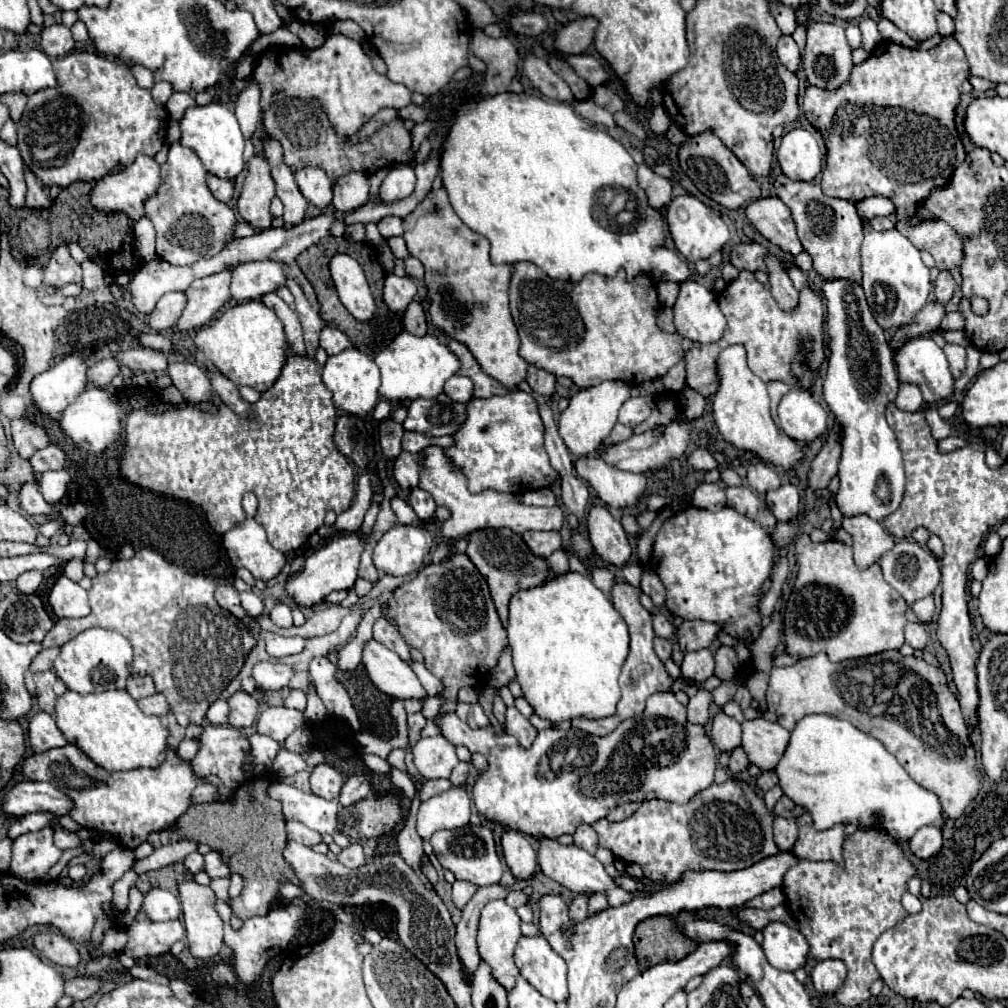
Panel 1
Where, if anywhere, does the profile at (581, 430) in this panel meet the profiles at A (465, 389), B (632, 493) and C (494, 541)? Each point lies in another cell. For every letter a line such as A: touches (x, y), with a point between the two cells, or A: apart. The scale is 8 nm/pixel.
A: apart
B: touches (585, 455)
C: apart

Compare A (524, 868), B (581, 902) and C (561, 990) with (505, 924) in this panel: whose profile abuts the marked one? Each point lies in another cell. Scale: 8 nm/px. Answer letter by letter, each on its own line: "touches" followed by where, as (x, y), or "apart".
A: apart
B: apart
C: touches (513, 956)

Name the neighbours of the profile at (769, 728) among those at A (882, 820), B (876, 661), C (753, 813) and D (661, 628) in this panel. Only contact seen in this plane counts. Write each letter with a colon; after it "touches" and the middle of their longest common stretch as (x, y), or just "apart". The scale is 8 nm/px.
A: touches (783, 751)
B: touches (783, 726)
C: apart
D: apart

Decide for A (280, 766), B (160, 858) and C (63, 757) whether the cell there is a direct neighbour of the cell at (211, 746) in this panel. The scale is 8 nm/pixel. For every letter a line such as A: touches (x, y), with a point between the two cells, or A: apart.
A: apart
B: apart
C: touches (193, 773)

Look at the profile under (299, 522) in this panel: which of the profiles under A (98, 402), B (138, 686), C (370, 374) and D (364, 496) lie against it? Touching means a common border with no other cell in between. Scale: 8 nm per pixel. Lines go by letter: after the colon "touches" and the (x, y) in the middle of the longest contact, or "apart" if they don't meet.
A: touches (122, 427)
B: apart
C: touches (327, 388)
D: touches (353, 499)

